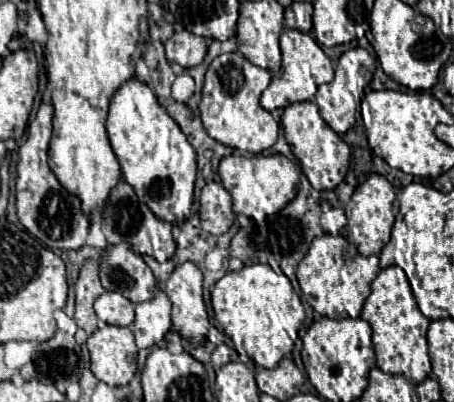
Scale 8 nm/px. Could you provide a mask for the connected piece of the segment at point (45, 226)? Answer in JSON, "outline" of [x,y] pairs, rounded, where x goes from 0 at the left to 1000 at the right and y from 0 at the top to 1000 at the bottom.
{"outline":[[[93,259],[75,303],[62,313],[62,348],[40,373],[40,448],[35,448],[35,532],[44,557],[101,617],[154,622],[181,617],[198,572],[198,547],[176,517],[176,498],[154,488],[106,418],[101,378],[115,338],[115,264]]]}

